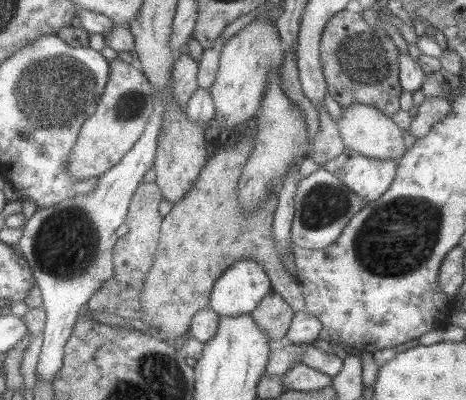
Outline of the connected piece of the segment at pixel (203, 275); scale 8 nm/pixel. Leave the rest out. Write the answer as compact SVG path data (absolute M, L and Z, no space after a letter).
M244 134L234 146L219 149L206 159L190 190L171 206L161 220L154 264L145 276L140 295L140 320L153 329L153 336L171 343L188 332L192 315L209 304L215 280L238 260L260 263L273 291L280 294L293 312L305 310L300 284L284 269L274 248L275 240L270 224L277 197L275 194L266 196L261 207L248 212L238 204L236 184L240 168L246 164L253 146L253 134Z

